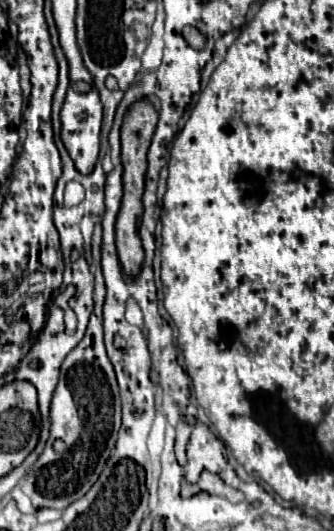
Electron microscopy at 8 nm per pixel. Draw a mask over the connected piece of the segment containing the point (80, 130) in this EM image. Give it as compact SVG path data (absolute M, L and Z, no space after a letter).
M73 88L67 90L67 98L65 104L61 108L61 140L71 156L71 160L75 162L75 168L81 174L91 174L91 170L95 168L95 162L99 158L99 132L101 132L101 120L103 120L103 106L99 100L99 92L95 88L91 88L85 94L75 92Z

